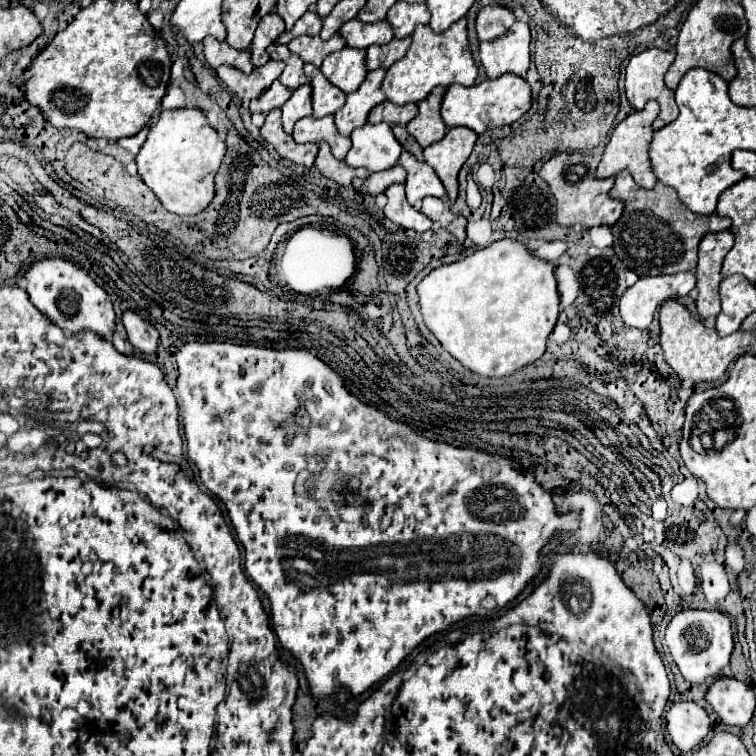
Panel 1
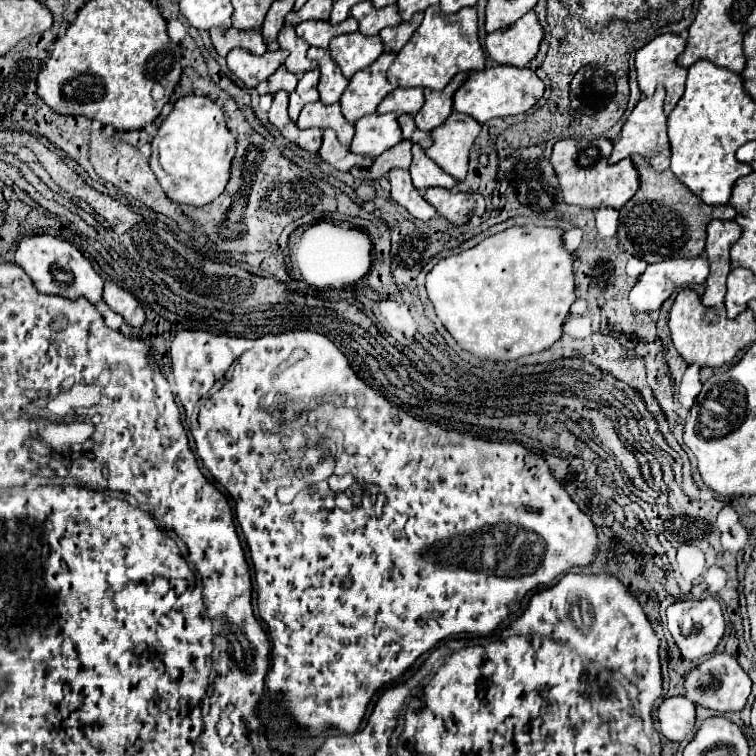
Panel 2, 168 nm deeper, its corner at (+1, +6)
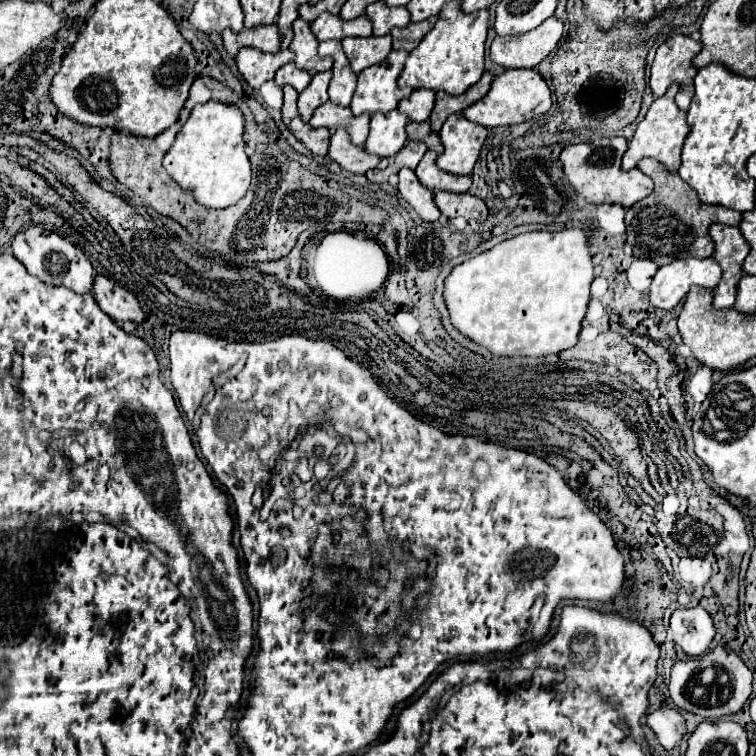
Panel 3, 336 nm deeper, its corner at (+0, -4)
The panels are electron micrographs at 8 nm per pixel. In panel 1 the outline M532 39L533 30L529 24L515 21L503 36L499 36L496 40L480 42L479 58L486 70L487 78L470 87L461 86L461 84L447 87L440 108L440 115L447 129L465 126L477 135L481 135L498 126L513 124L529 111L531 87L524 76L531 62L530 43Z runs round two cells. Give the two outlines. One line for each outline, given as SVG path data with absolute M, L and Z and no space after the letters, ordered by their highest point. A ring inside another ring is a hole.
M515 21L503 36L480 42L479 58L489 79L511 73L526 76L530 65L533 30L528 23Z
M511 73L504 74L497 79L486 78L483 82L474 83L470 87L453 84L447 87L442 97L440 115L447 129L465 126L477 135L481 135L498 126L513 124L528 112L531 107L530 88L524 77Z

